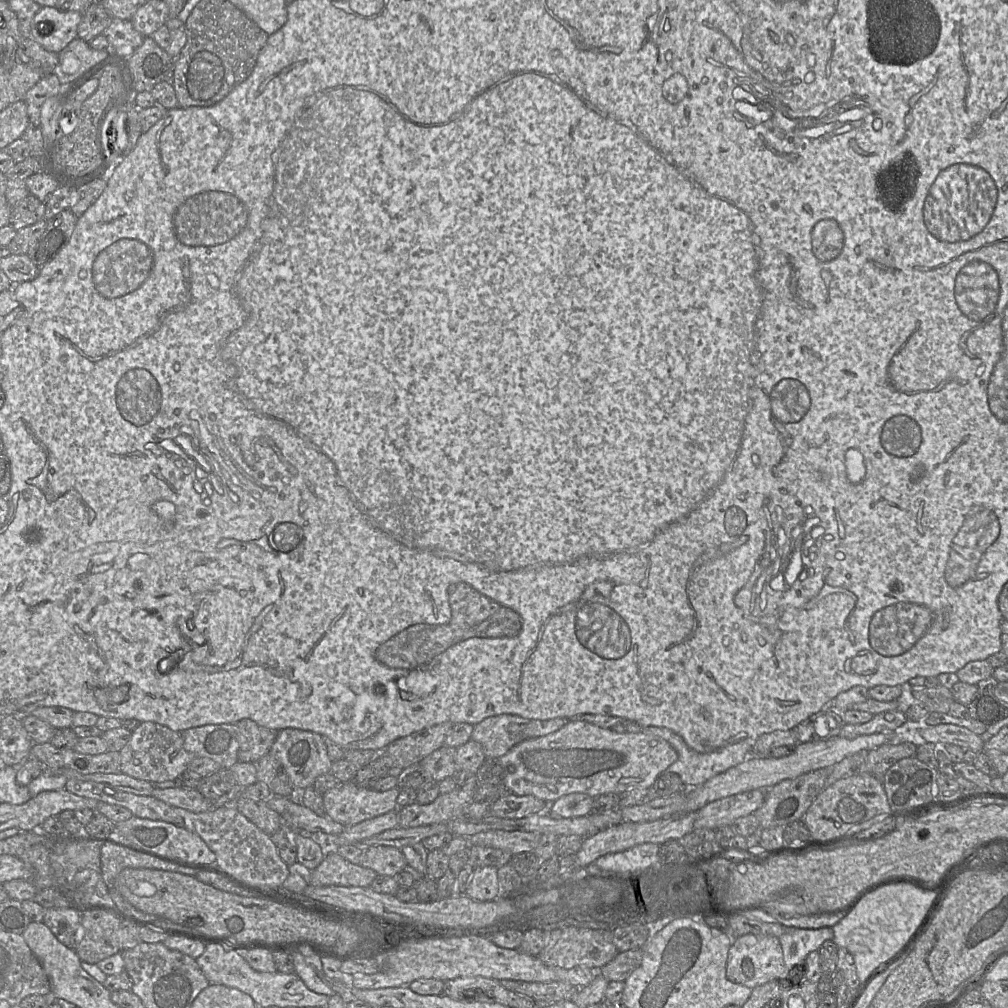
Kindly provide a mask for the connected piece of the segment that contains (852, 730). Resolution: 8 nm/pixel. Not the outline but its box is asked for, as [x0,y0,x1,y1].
[839,709,907,738]

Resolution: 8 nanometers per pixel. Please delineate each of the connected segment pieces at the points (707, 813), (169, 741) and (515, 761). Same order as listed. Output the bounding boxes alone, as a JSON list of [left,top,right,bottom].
[[693,789,766,831],[120,721,195,783],[497,718,677,803]]

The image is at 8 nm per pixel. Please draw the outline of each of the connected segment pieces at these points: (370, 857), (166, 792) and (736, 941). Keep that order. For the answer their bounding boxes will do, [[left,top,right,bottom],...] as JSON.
[[362,845,408,877],[152,787,214,813],[726,934,791,989]]

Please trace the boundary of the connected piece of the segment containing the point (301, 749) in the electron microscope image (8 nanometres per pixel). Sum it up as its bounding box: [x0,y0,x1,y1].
[269,731,331,791]

